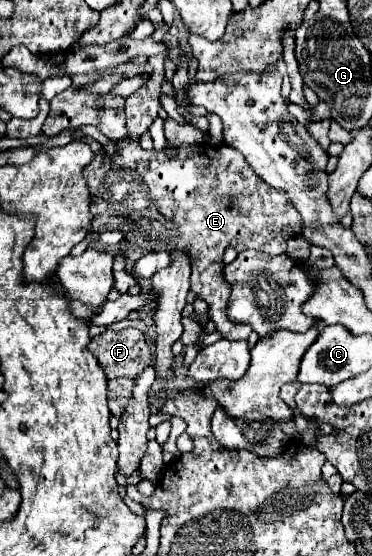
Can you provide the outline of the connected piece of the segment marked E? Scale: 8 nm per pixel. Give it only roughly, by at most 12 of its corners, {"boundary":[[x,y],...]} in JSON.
{"boundary":[[162,67],[126,99],[130,139],[84,169],[92,229],[184,249],[228,341],[222,253],[284,255],[294,205],[228,147],[138,139]]}

